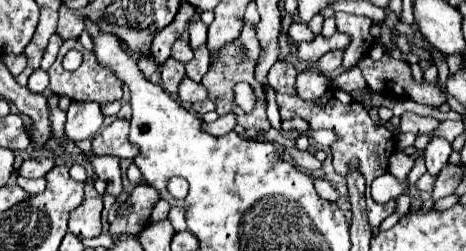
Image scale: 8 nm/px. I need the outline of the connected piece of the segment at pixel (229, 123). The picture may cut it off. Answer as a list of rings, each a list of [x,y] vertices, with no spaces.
[[[225,114],[225,116],[219,116],[219,120],[211,122],[211,124],[205,124],[205,132],[213,134],[213,136],[223,136],[227,132],[231,132],[237,124],[237,116],[235,114]]]

